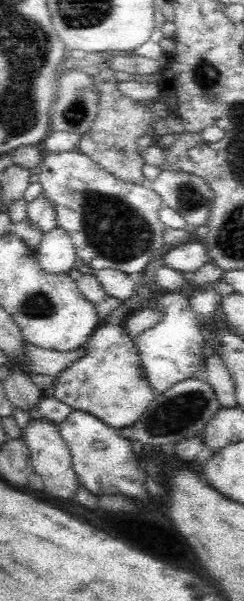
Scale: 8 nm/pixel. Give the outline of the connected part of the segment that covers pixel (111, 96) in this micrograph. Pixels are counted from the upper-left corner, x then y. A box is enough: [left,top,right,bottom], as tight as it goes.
[78,65,156,183]

